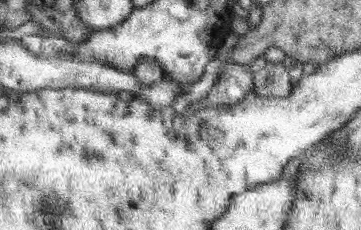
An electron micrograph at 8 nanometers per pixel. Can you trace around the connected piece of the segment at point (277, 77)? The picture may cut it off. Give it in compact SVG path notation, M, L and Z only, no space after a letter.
M267 62L265 67L254 72L253 91L259 96L284 98L294 89L287 69L281 62Z

